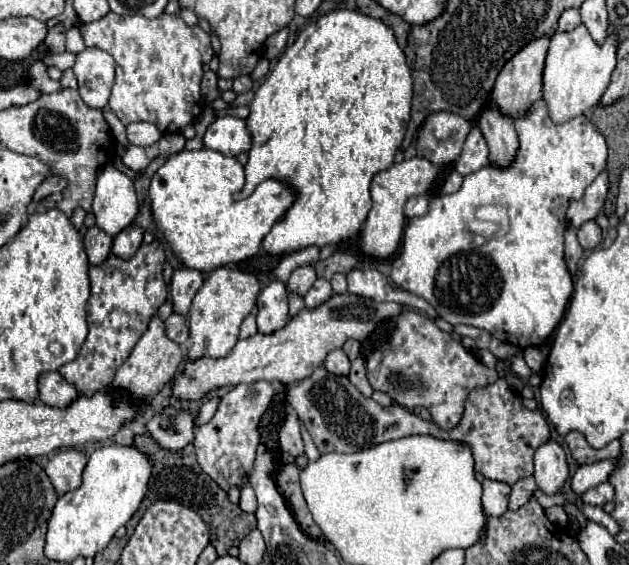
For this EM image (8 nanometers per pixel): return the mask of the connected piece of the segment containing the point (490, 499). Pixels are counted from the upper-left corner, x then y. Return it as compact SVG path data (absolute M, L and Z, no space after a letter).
M483 480L483 510L489 516L501 516L507 510L511 486L497 480Z

